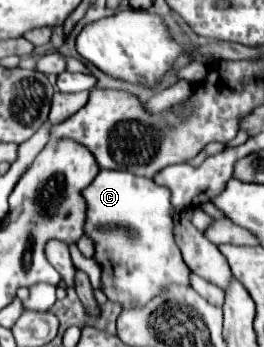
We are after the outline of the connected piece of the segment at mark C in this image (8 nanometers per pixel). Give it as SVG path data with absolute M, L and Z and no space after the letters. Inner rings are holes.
M100 170L82 196L86 200L84 236L94 242L94 260L102 268L100 290L110 302L120 304L122 310L142 308L168 286L190 286L190 270L172 234L168 188L124 170Z

